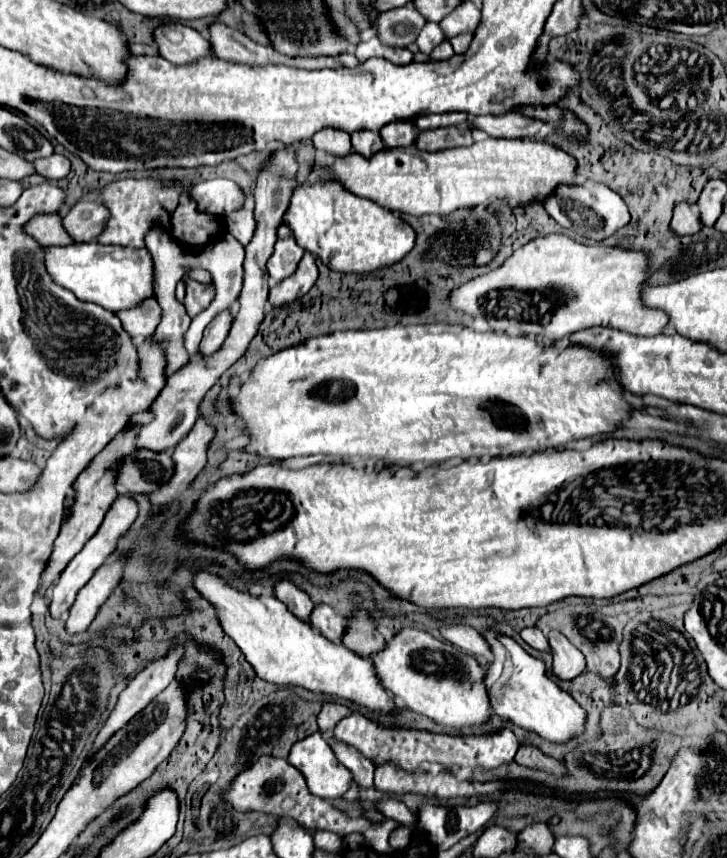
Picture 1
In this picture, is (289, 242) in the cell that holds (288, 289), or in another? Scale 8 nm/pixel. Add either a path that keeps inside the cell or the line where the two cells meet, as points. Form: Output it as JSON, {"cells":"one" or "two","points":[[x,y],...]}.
{"cells":"two","points":[[272,283],[278,284],[280,281],[290,277],[290,275],[293,275],[305,251]]}

